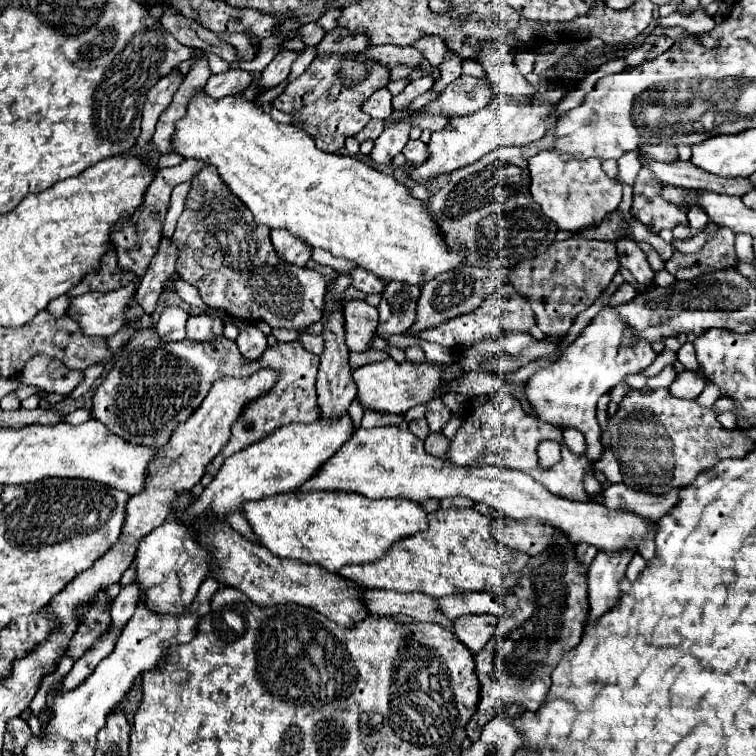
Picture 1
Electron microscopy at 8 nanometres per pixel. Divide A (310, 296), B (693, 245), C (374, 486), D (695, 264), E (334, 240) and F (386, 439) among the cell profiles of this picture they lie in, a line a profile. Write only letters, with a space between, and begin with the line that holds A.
A
B
C F
D
E

